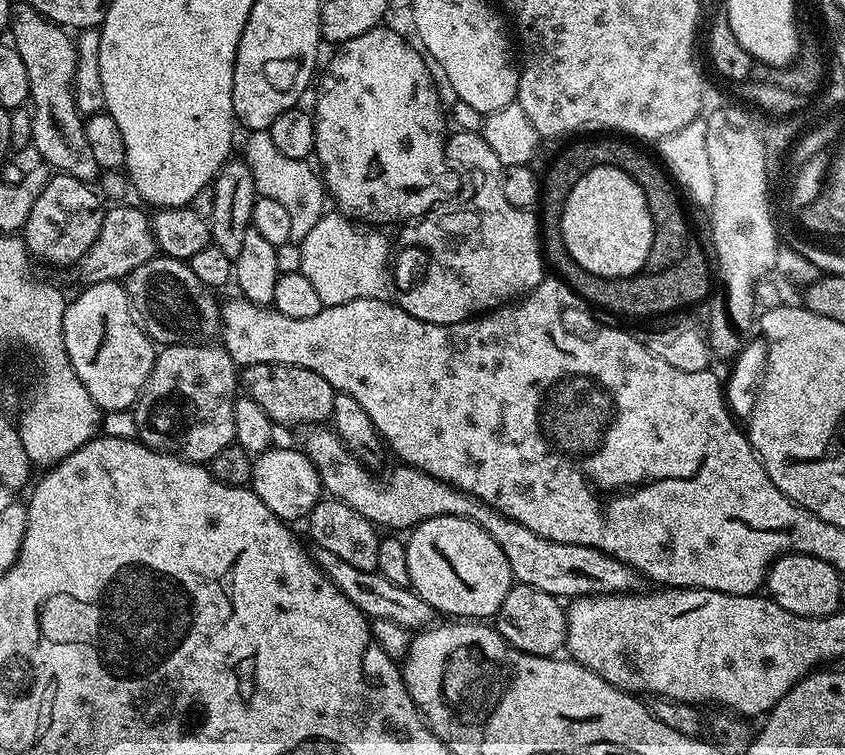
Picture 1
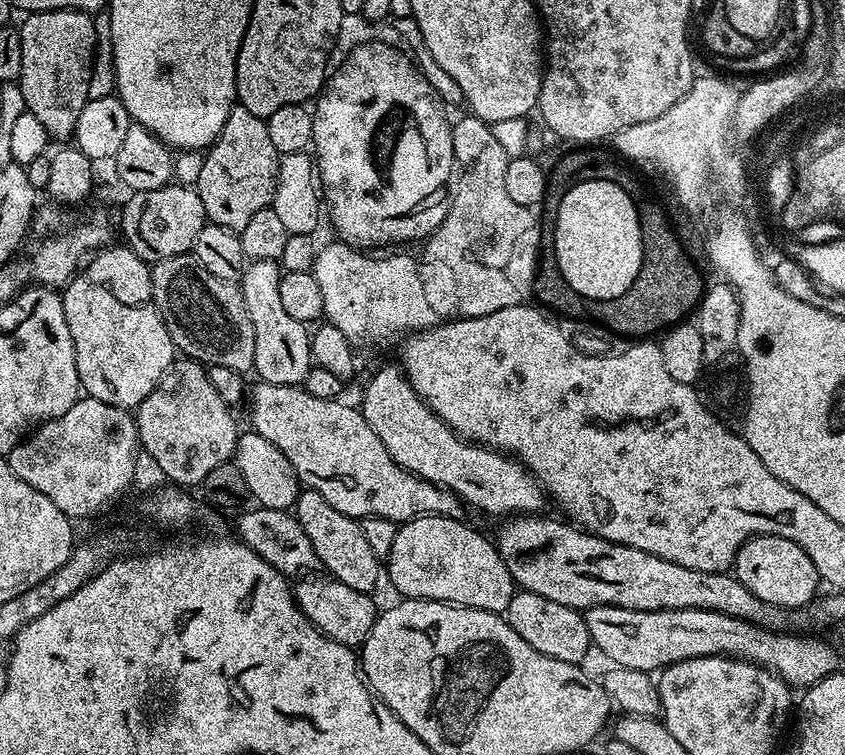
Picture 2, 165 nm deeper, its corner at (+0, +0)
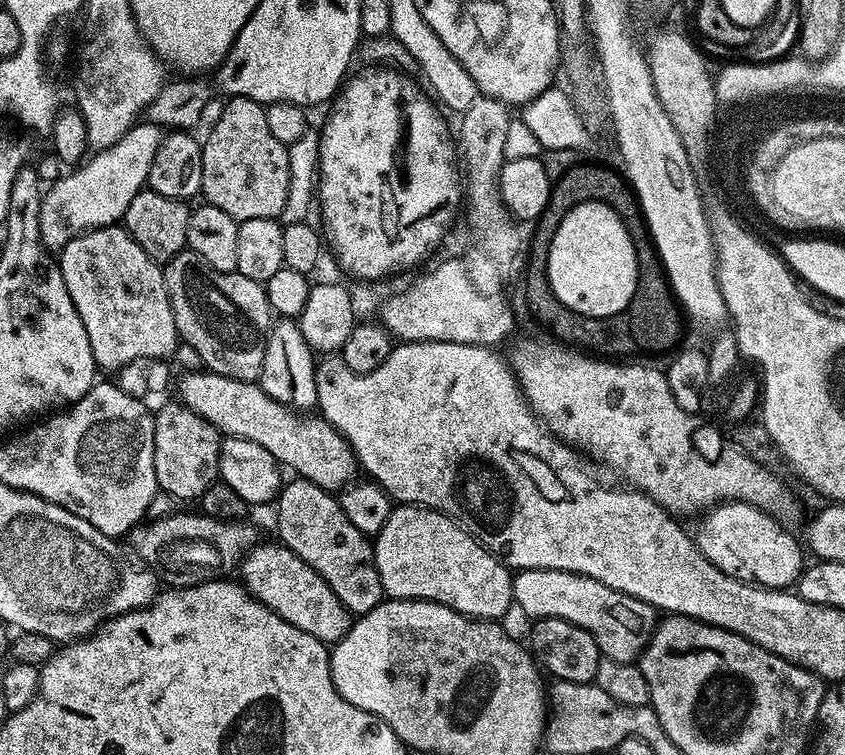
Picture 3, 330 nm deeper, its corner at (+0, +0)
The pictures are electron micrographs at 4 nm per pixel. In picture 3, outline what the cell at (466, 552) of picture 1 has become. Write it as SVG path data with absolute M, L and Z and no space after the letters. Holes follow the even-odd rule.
M400 504L393 507L390 518L386 518L386 526L374 537L374 547L376 549L376 565L378 566L378 578L382 578L385 597L394 600L433 600L439 604L450 606L458 610L464 616L474 616L477 620L495 620L503 621L504 615L508 612L508 607L513 607L512 598L512 578L513 573L502 563L494 553L489 552L484 545L478 543L471 534L464 528L461 528L455 520L445 516L443 512L436 512L433 508L422 508L414 504Z

